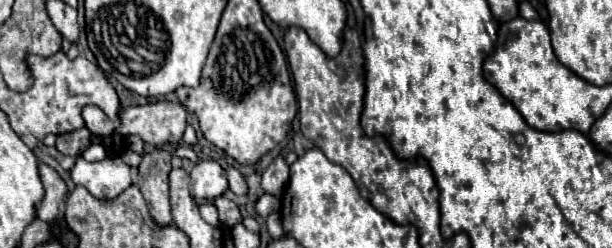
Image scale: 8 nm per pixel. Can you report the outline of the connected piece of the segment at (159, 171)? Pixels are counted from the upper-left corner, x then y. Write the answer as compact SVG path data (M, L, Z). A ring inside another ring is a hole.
M154 148L152 152L142 154L142 162L138 168L138 188L144 194L150 216L162 224L172 224L170 202L168 202L168 172L170 172L172 154L162 148Z

